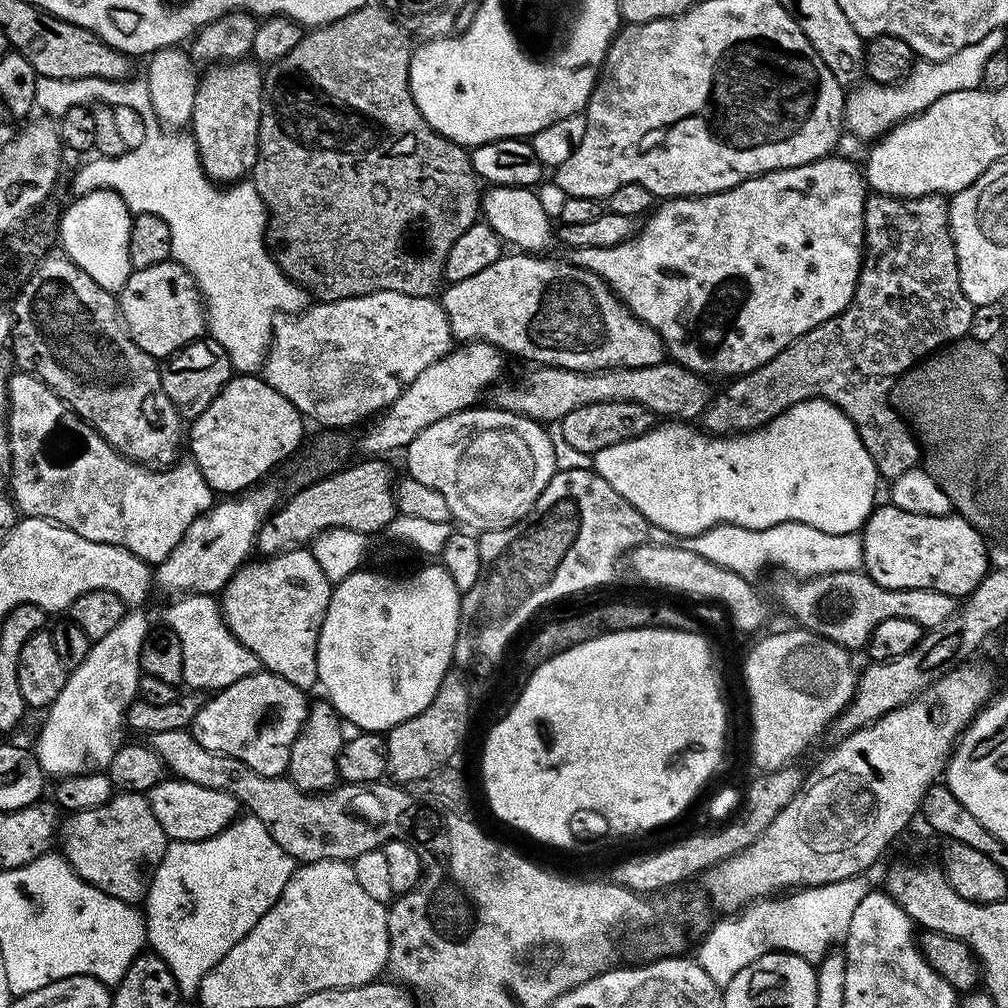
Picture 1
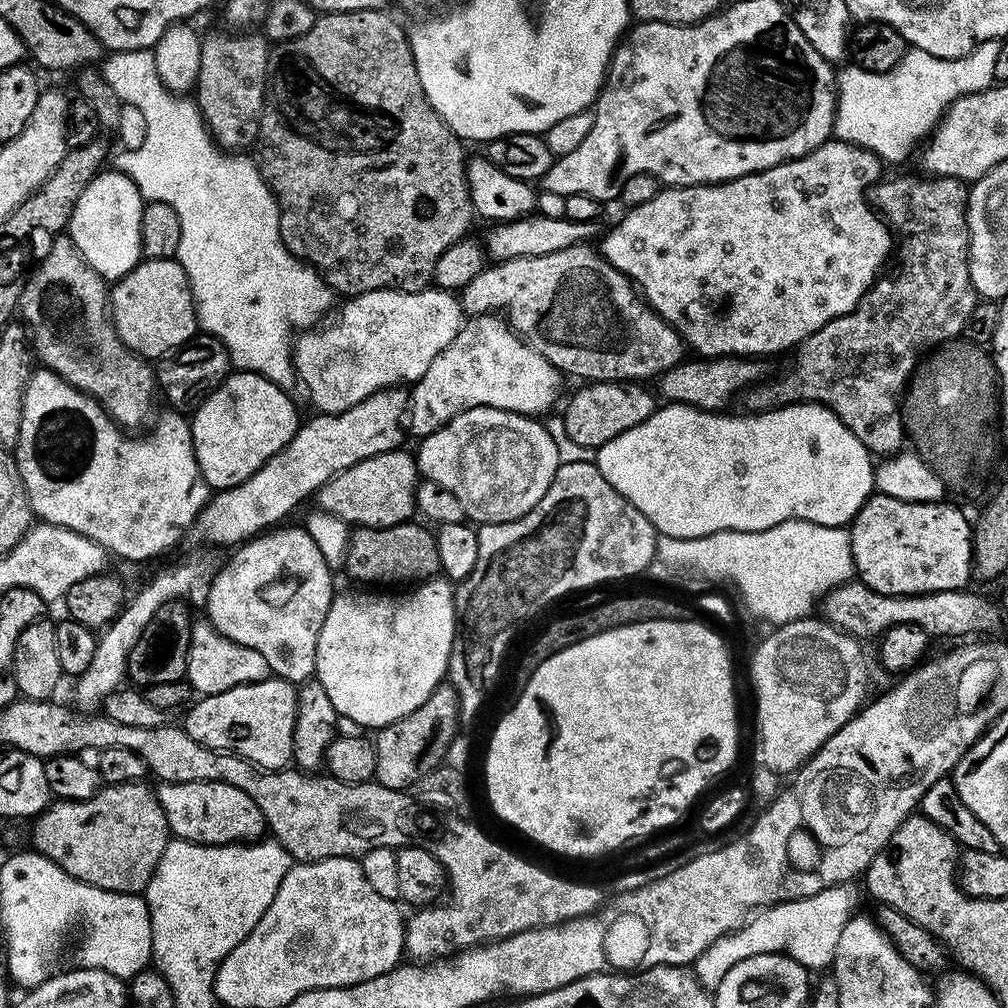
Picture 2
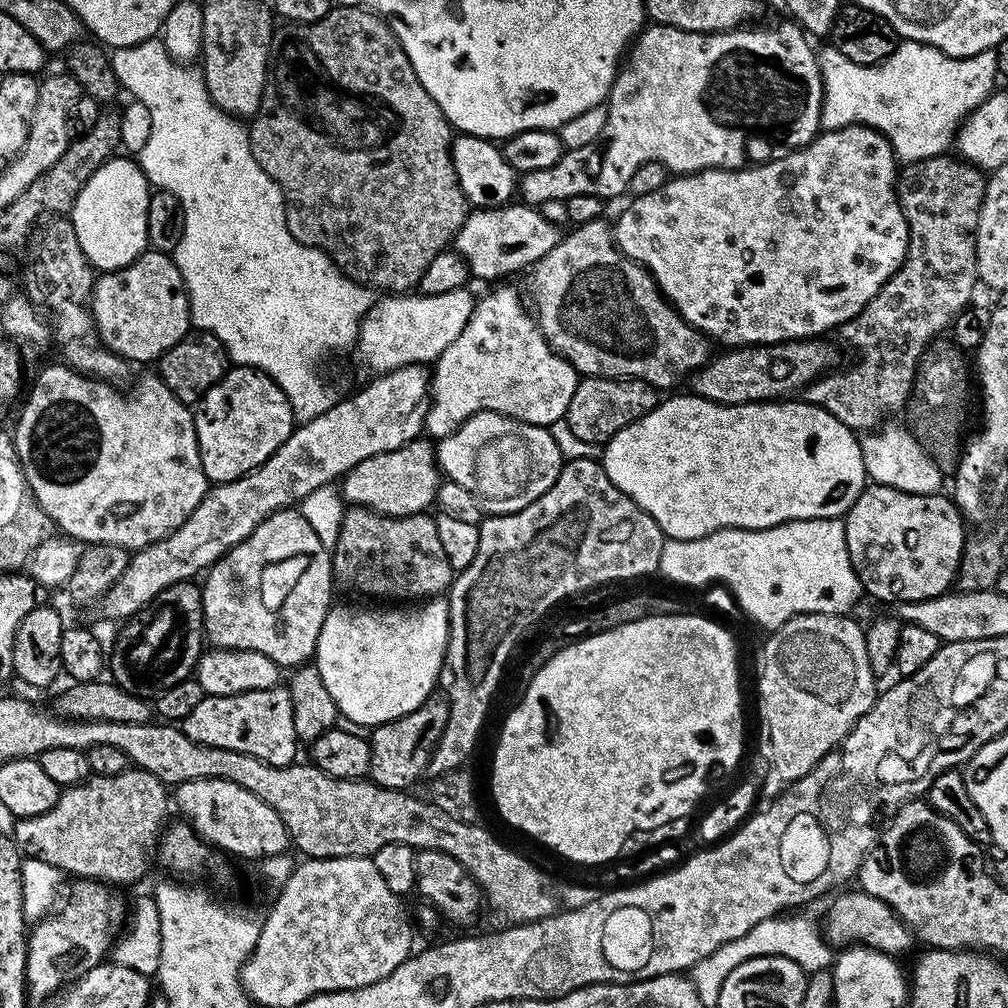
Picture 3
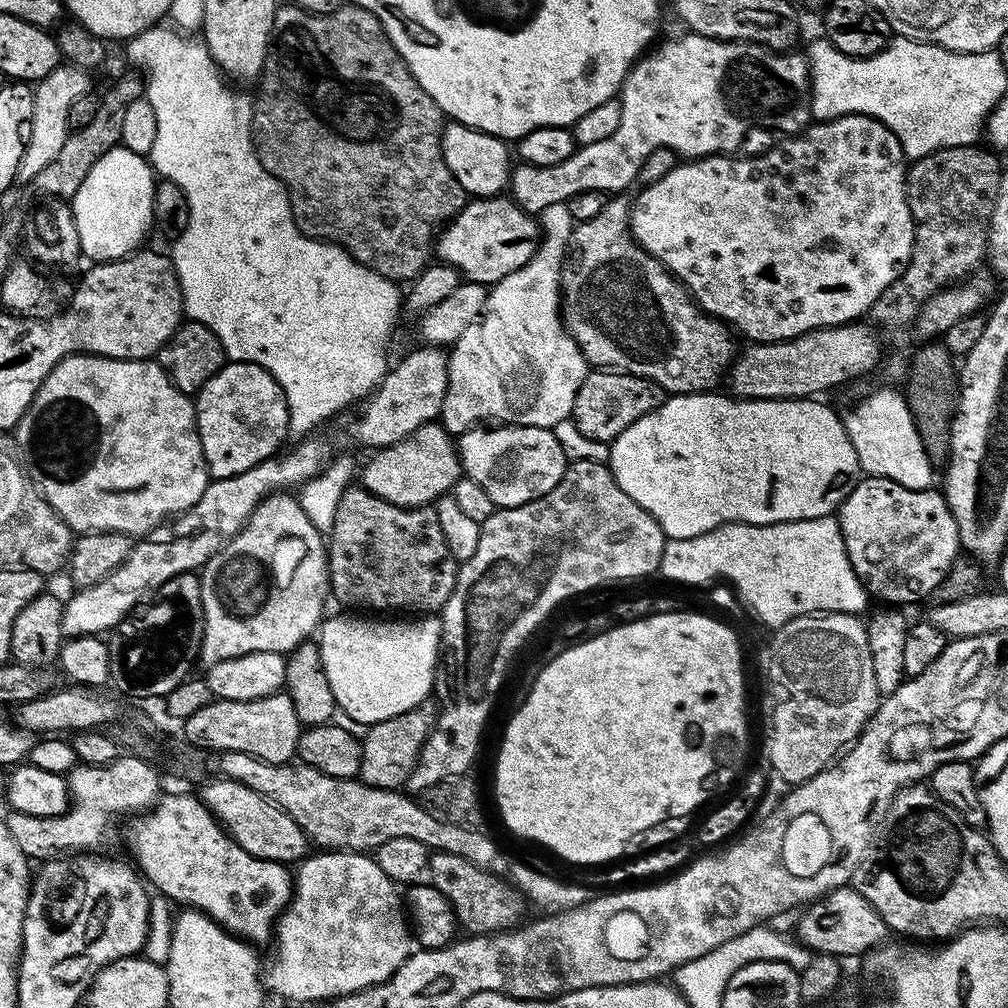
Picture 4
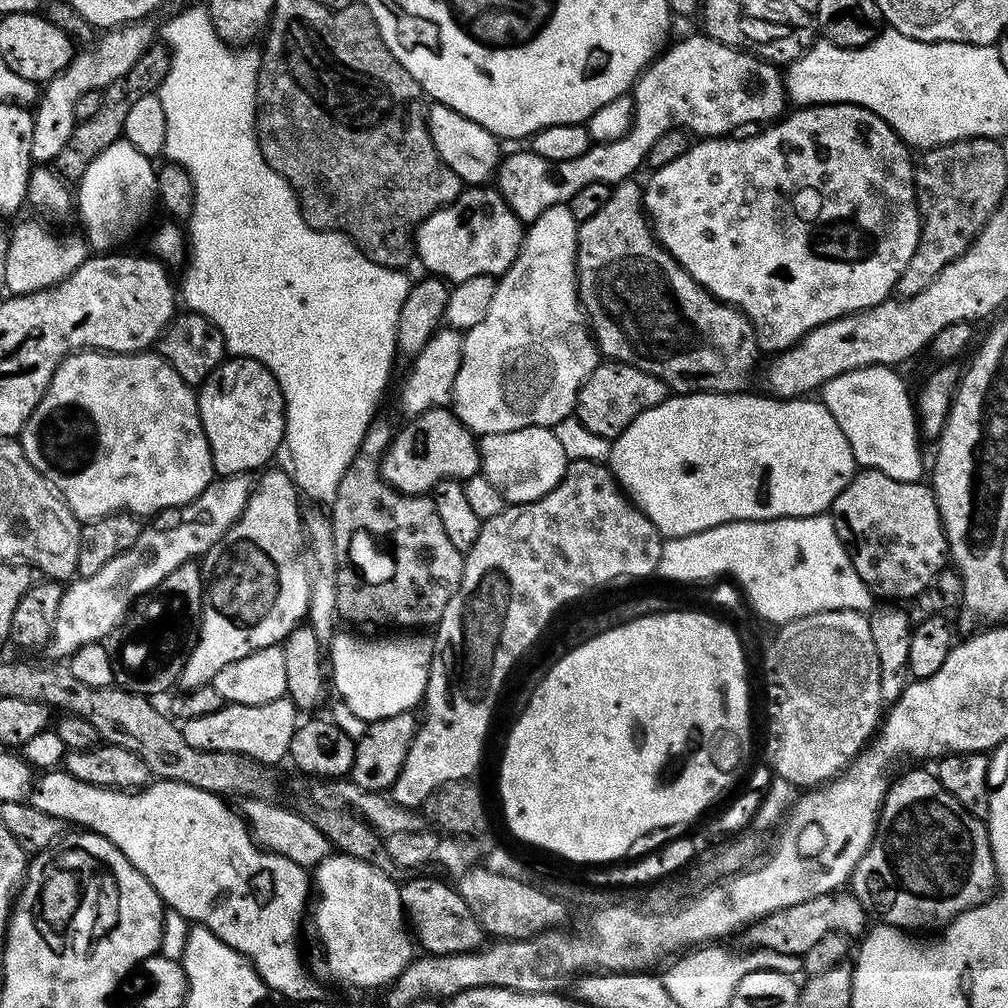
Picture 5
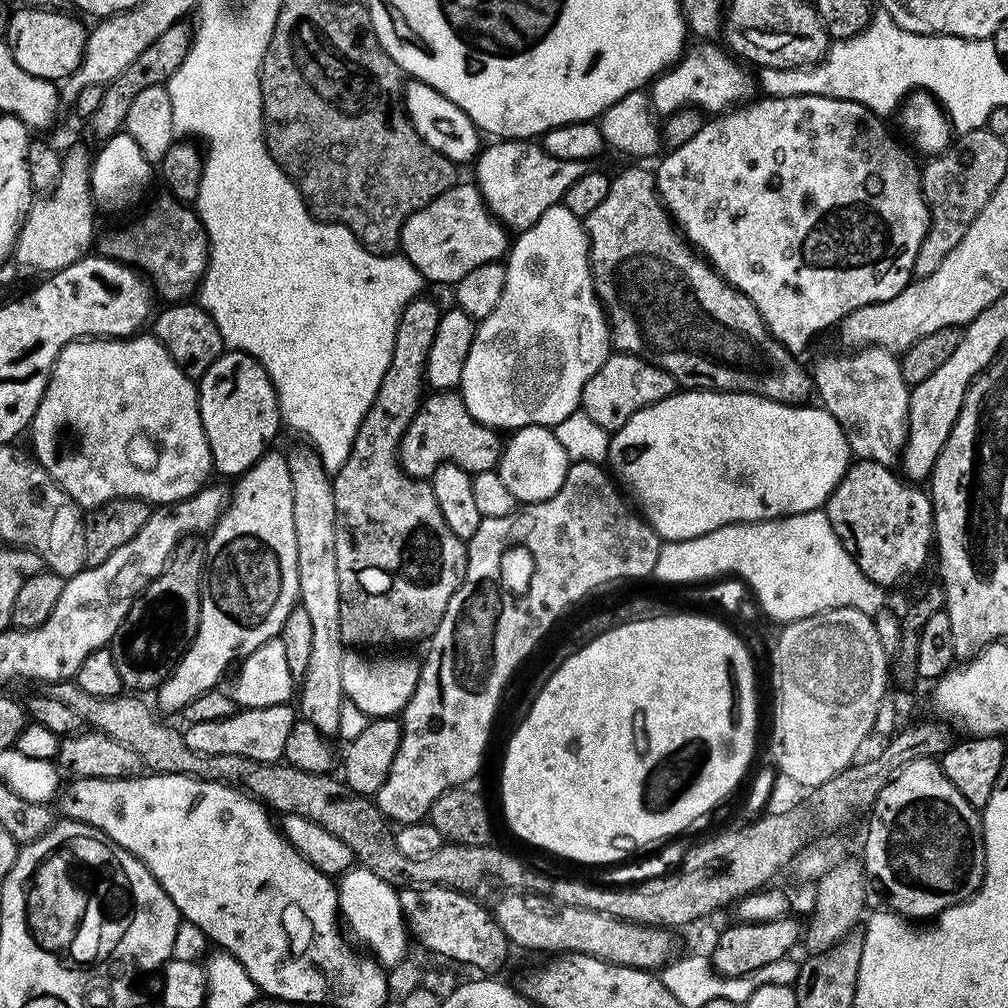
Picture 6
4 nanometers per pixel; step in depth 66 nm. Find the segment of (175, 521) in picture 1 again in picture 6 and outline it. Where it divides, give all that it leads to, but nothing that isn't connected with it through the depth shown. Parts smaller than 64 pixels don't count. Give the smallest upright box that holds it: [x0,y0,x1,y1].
[30,334,214,510]

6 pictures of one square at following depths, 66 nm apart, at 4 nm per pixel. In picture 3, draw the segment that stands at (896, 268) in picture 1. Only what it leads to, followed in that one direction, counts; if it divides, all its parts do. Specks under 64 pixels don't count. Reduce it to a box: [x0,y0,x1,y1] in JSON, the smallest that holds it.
[802,154,988,434]

